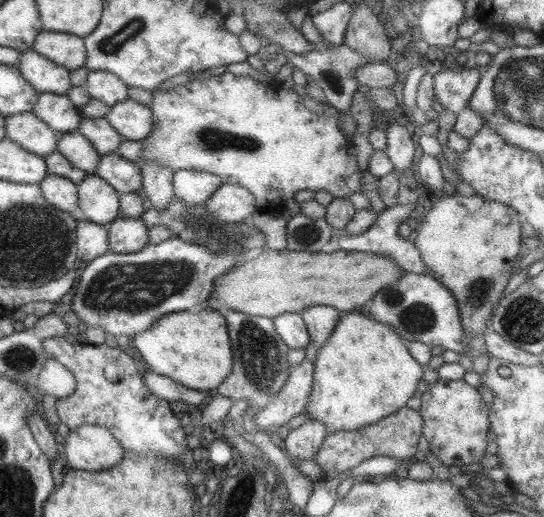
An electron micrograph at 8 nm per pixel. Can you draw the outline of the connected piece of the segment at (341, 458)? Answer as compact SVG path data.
M407 406L401 407L393 414L384 416L372 425L364 425L358 430L330 432L322 441L313 462L320 467L324 473L324 479L328 481L335 475L347 475L350 469L357 467L364 459L370 457L385 456L392 457L398 461L398 477L406 477L408 463L412 455L417 453L417 444L422 433L422 417L416 410Z

